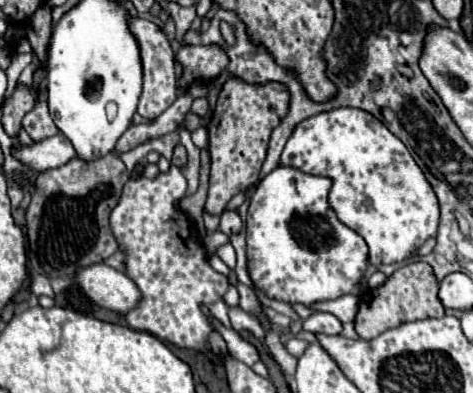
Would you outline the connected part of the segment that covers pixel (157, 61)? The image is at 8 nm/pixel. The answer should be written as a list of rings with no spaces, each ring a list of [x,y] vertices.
[[[134,17],[130,19],[130,29],[136,35],[138,43],[140,43],[140,53],[142,53],[142,65],[144,65],[144,91],[140,95],[140,105],[138,105],[138,113],[148,119],[154,121],[158,115],[162,115],[162,111],[166,111],[174,99],[178,97],[178,89],[176,89],[176,73],[174,73],[174,51],[170,45],[170,39],[166,35],[164,29],[160,29],[156,23]]]

